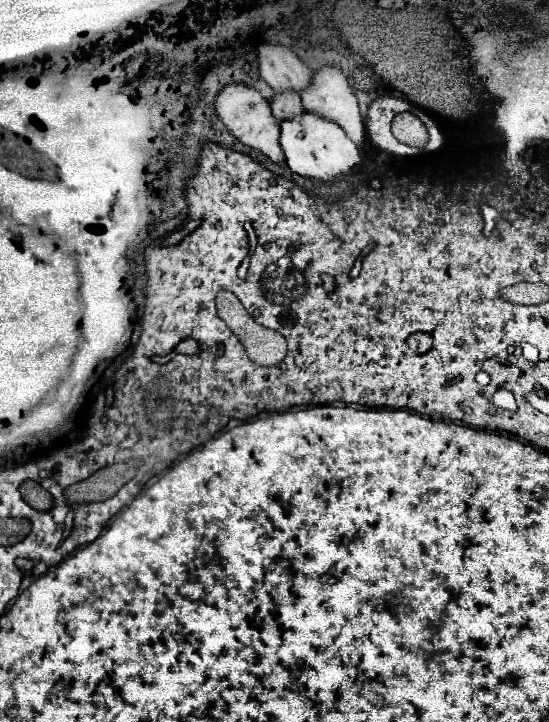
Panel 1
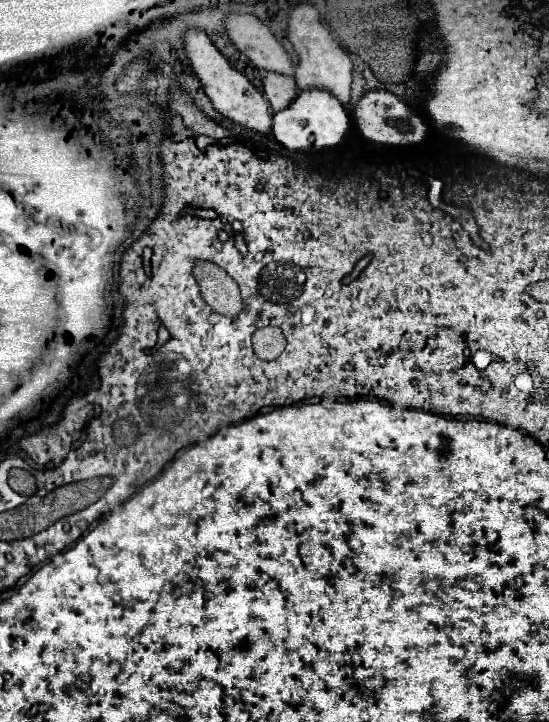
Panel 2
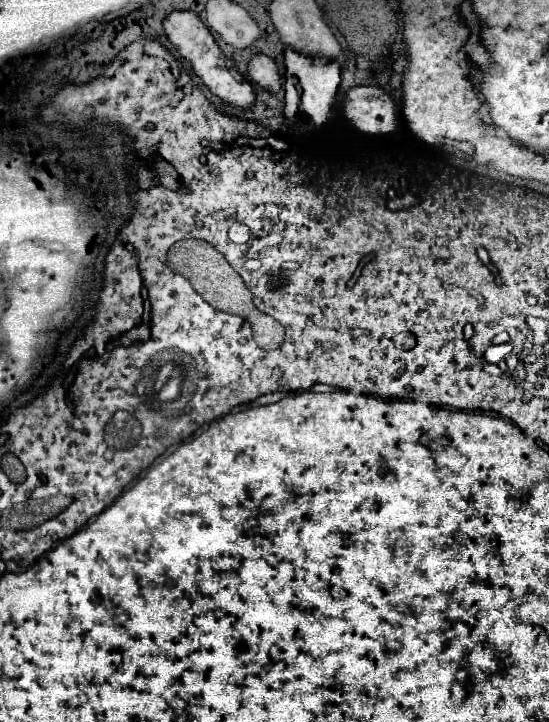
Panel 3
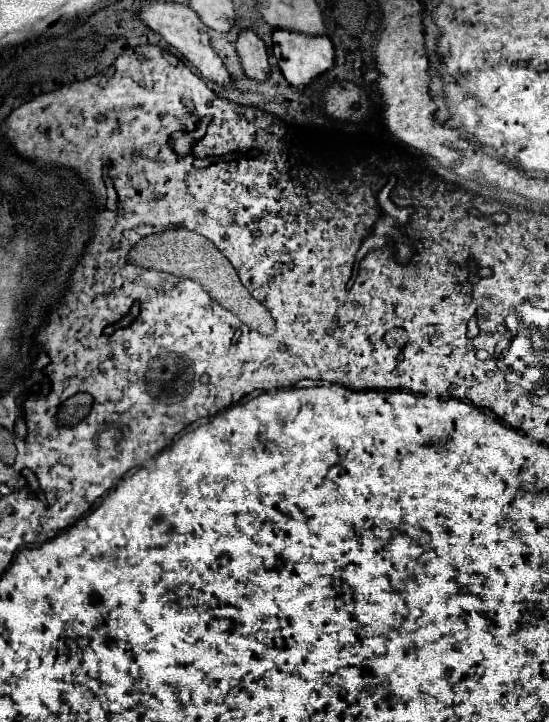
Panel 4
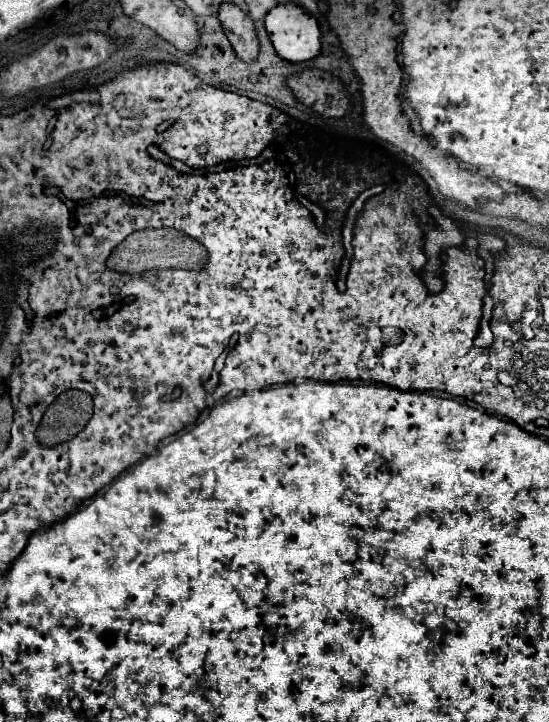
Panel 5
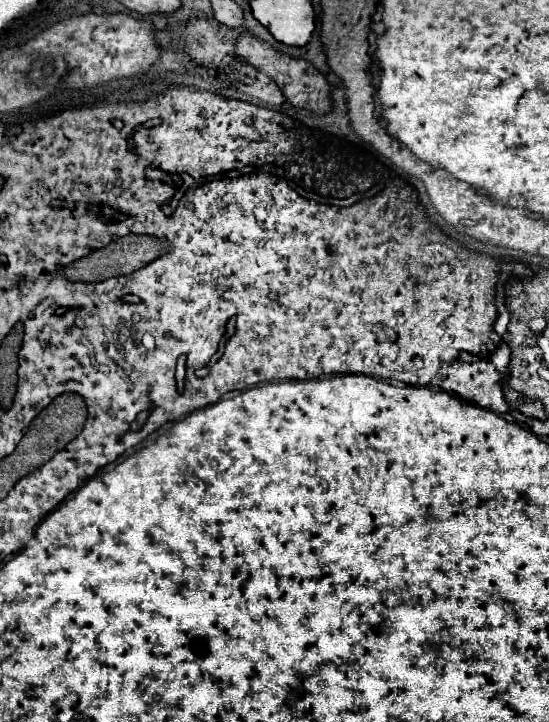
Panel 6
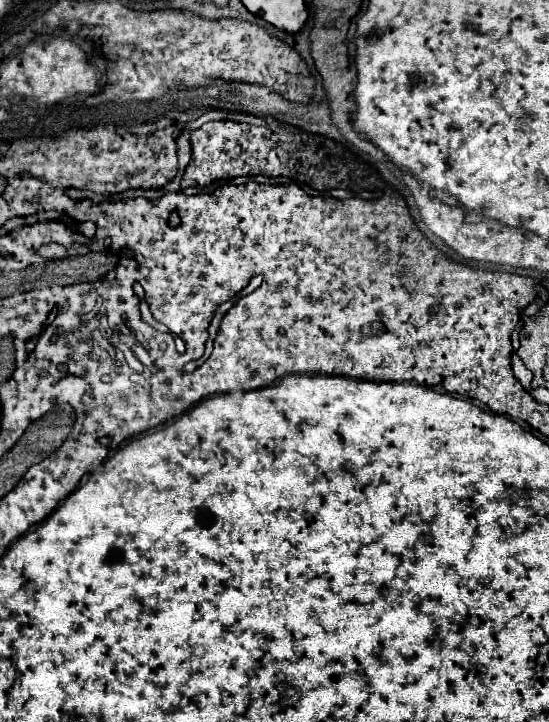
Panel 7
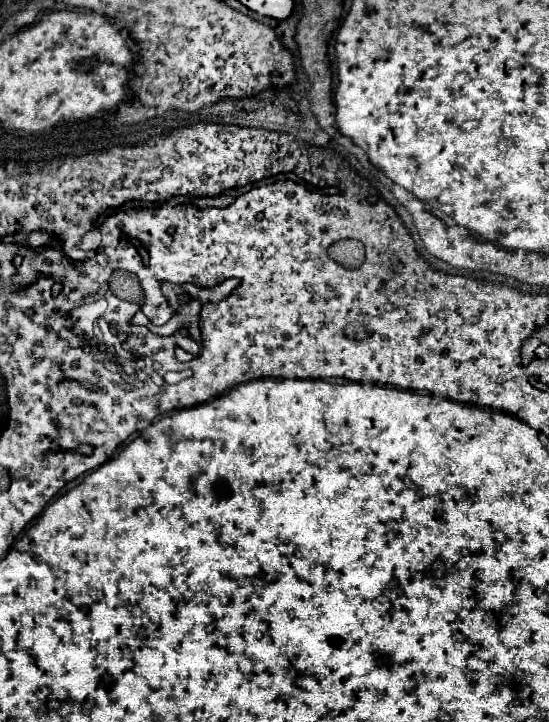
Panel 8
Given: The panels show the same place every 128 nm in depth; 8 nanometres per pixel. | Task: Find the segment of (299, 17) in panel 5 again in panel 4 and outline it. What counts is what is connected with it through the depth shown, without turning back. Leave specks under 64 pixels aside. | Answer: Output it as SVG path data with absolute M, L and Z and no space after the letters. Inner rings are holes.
M274 30L272 40L274 40L274 54L278 58L278 66L284 78L296 90L308 88L320 74L328 72L334 66L334 46L326 36L308 36L288 30Z

